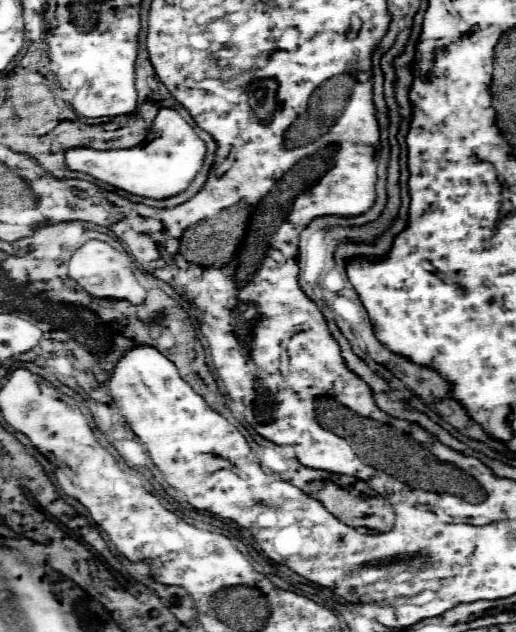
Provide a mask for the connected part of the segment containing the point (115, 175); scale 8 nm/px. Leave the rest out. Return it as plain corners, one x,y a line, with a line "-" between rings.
161,108
153,130
149,130
149,138
145,144
129,148
129,150
91,150
91,148
75,148
65,154
67,166
77,172
85,172
95,180
111,184
113,188
125,190
129,194
145,196
145,198
171,198
185,192
205,162
205,142
195,134
195,130
181,118
177,110

